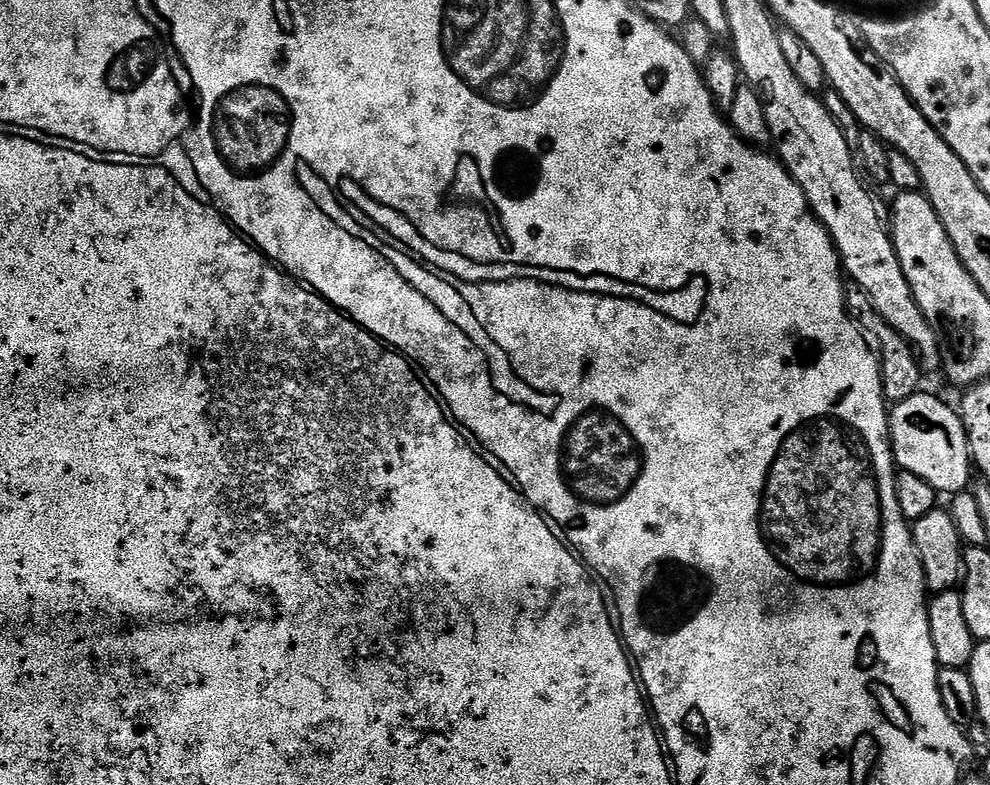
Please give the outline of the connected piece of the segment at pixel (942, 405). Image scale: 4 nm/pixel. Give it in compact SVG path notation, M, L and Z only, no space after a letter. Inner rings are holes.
M921 390L891 409L888 435L892 441L895 467L910 474L918 474L918 478L930 482L930 486L934 486L937 493L955 494L965 491L969 487L968 479L974 476L974 465L971 456L968 455L968 435L964 423L960 421L959 411L953 405L951 408L946 401L939 400L936 396L927 396L926 392Z

